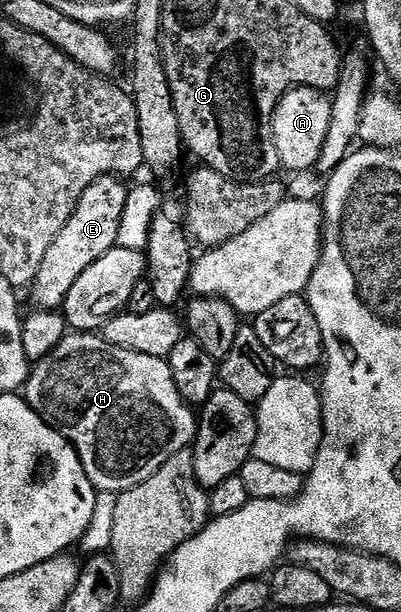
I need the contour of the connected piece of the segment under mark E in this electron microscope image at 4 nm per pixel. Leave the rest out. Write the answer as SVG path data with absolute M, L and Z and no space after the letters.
M109 174L100 176L100 180L92 180L92 184L88 184L88 188L84 188L84 192L76 204L76 212L72 212L72 216L68 216L68 224L64 224L64 228L60 228L60 236L56 236L56 240L52 240L52 244L48 244L48 252L44 252L40 272L36 272L33 282L28 287L30 298L34 301L33 305L37 309L57 310L61 308L68 292L72 292L72 284L76 284L76 280L80 280L80 276L84 272L88 272L88 268L92 268L92 264L96 264L96 260L100 260L100 256L104 256L118 245L120 216L124 216L124 204L128 193L128 186L122 182L125 181L121 177Z

